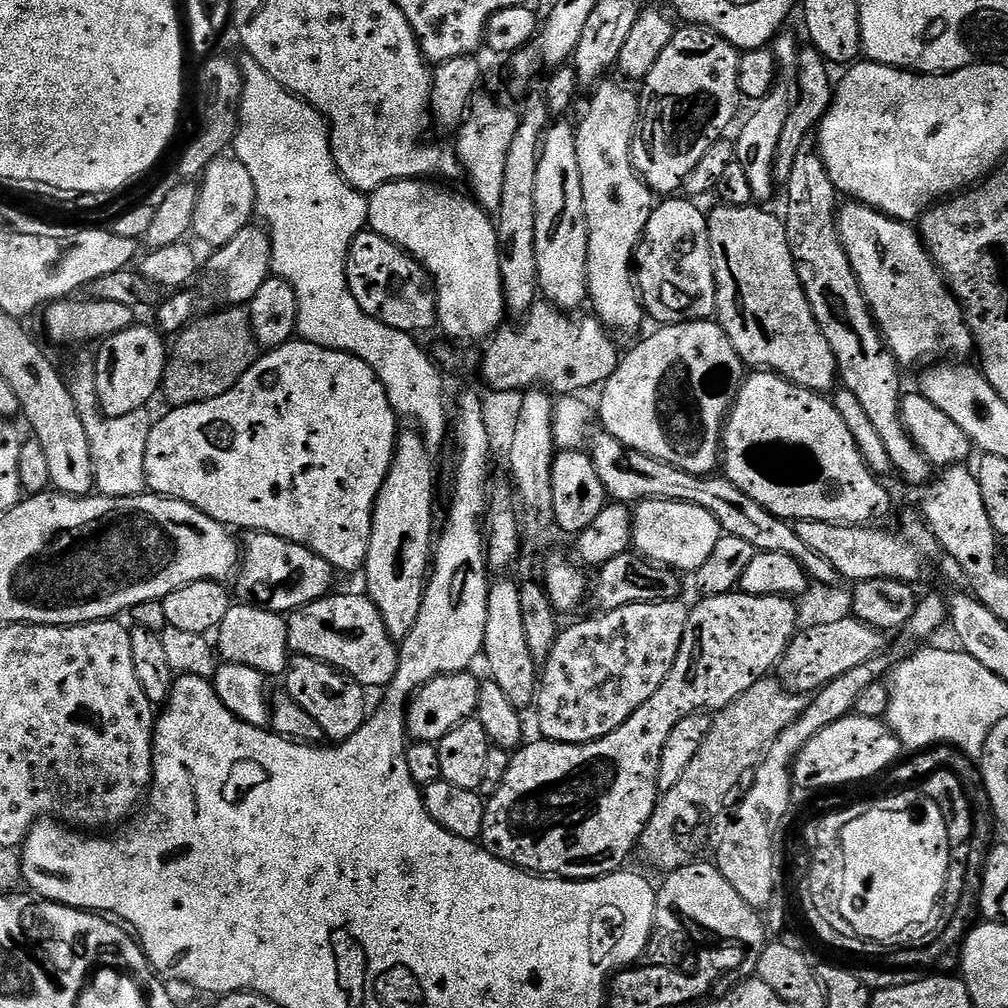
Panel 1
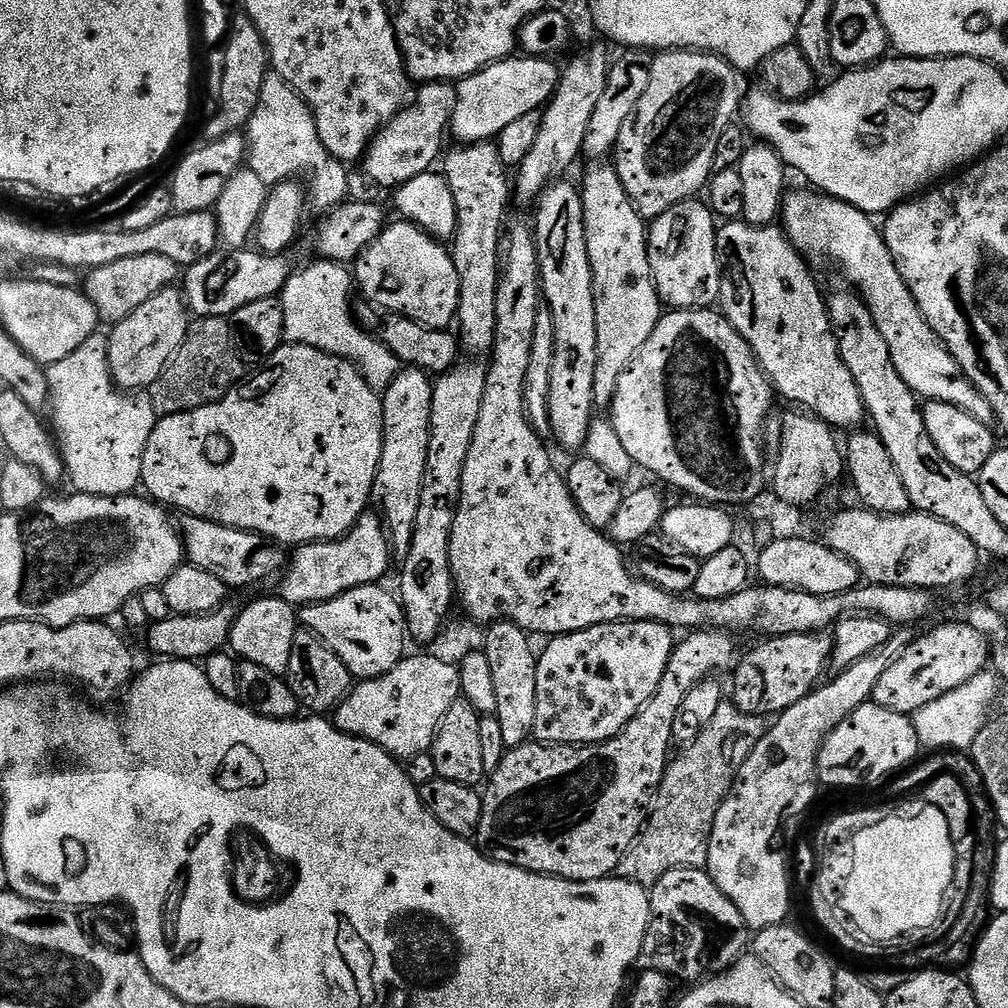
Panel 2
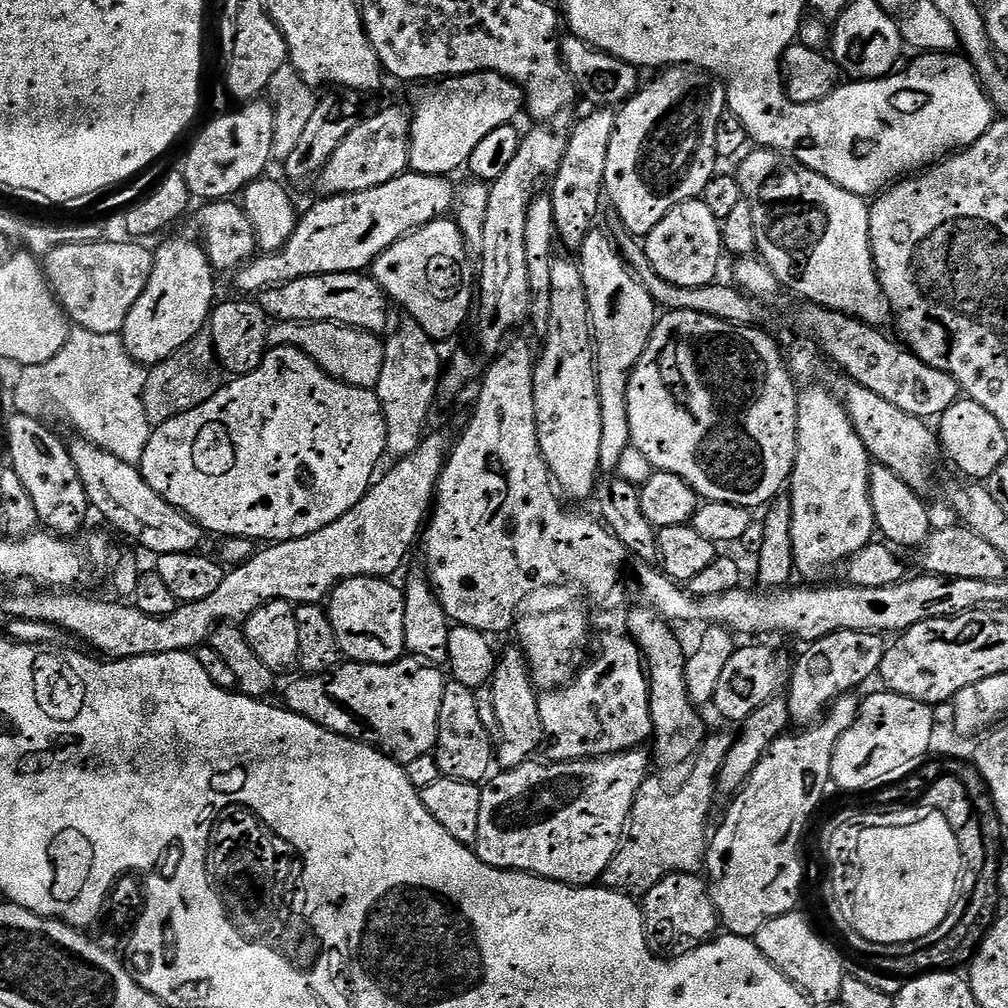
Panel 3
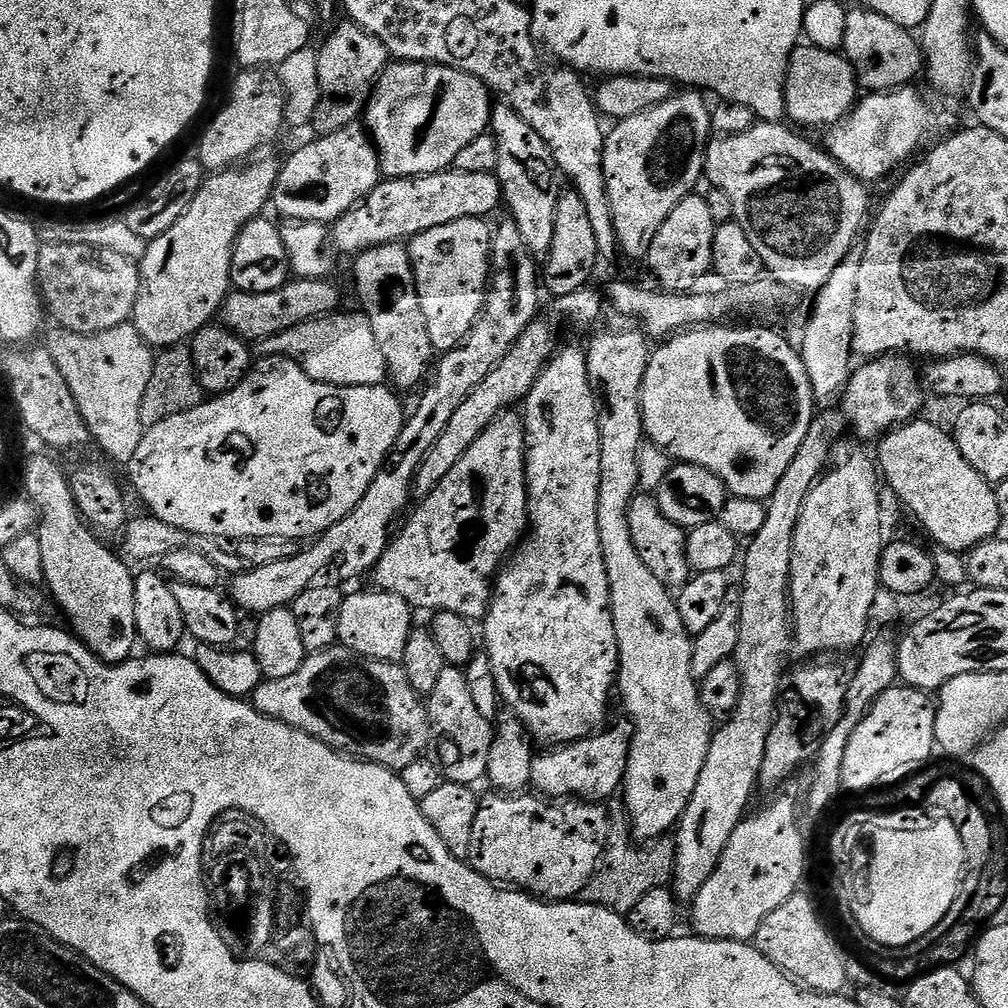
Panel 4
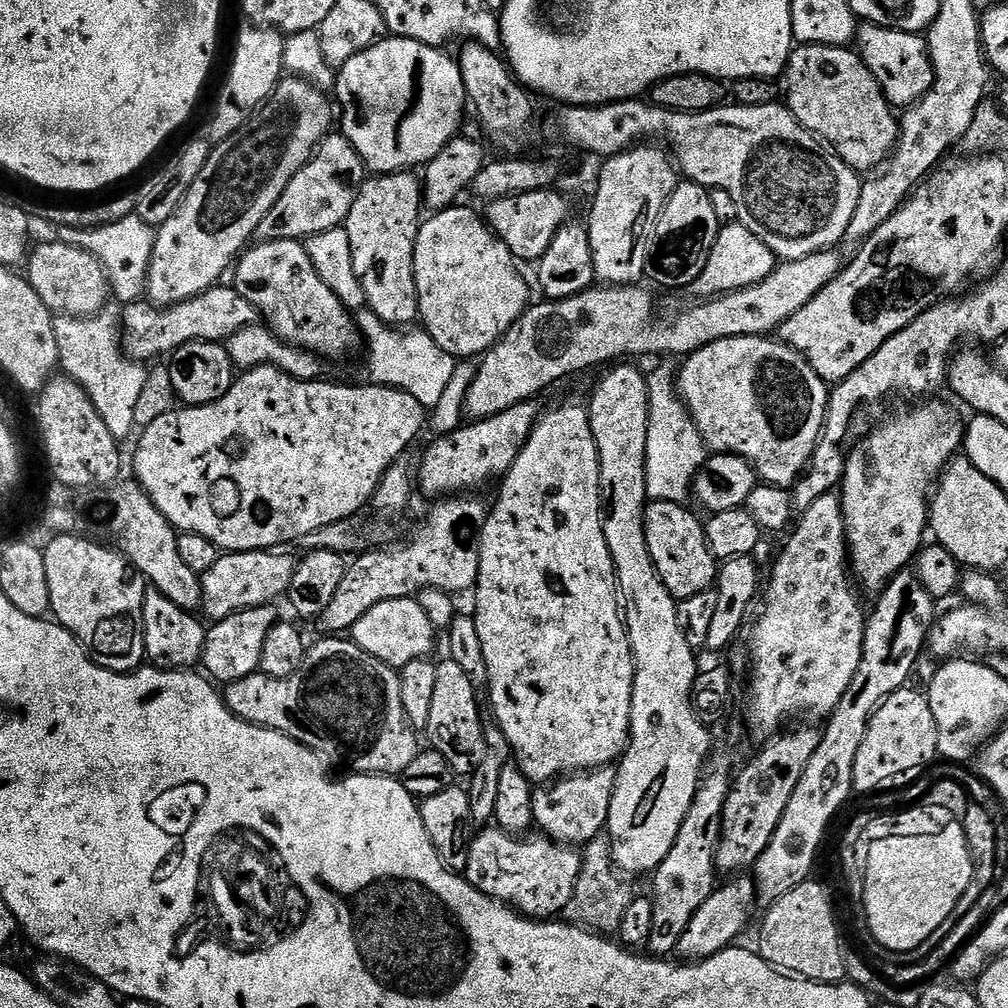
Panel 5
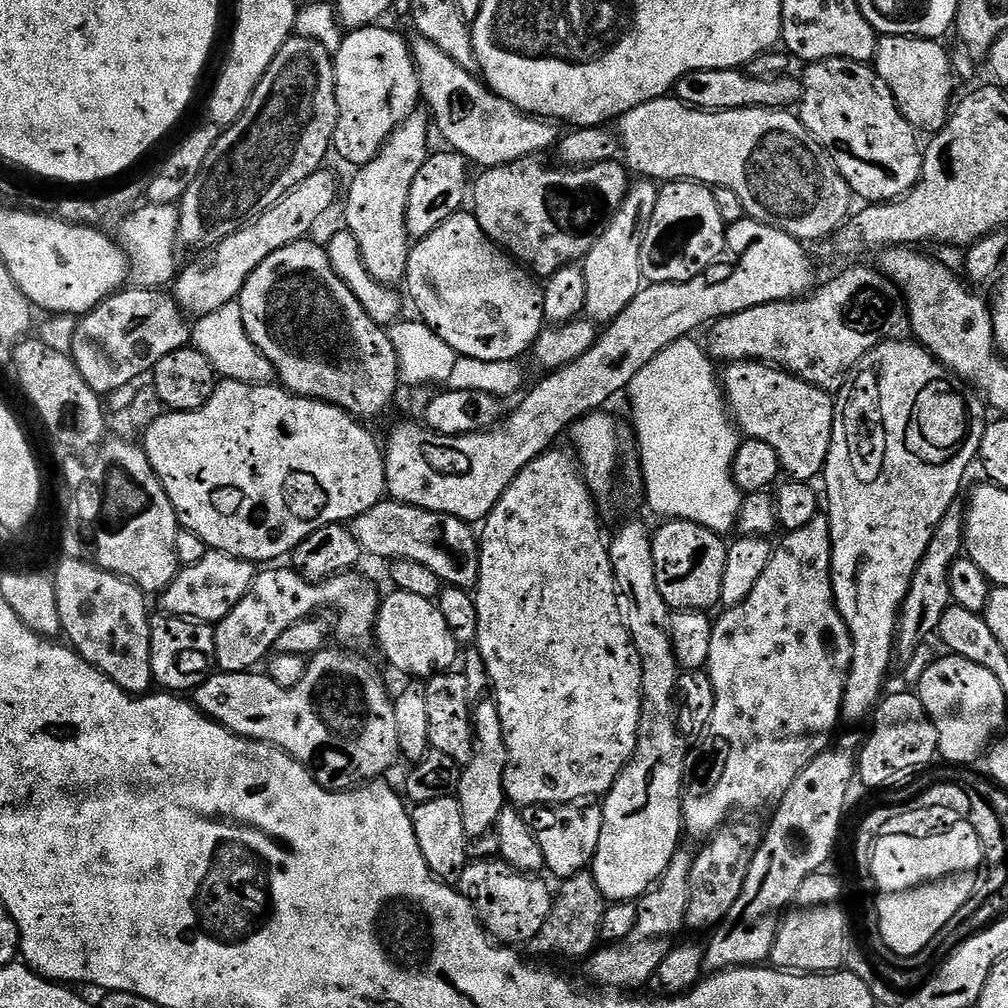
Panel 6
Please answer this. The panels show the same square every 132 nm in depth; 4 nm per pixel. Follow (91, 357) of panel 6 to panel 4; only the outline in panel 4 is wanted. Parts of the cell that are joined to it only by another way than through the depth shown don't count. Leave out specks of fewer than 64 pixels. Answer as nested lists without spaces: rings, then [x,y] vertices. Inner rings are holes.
[[[289,279],[287,284],[265,292],[229,291],[222,305],[223,327],[232,331],[236,336],[249,342],[259,342],[282,334],[294,326],[315,320],[337,311],[340,304],[340,288],[335,279],[302,280]]]

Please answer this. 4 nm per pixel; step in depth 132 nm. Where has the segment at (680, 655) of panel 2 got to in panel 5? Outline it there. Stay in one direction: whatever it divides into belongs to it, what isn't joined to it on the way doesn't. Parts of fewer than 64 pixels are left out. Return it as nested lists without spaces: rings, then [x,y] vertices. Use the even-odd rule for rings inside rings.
[[[488,826],[471,837],[468,865],[464,867],[463,875],[479,892],[515,908],[521,916],[539,922],[559,917],[570,902],[580,873],[580,857],[581,853],[575,847],[557,844],[543,834],[521,838]]]

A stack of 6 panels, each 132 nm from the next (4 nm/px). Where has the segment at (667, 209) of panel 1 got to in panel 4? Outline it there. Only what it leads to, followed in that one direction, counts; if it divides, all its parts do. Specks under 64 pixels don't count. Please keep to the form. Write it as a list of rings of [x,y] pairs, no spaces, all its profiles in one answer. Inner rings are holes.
[[[693,194],[674,206],[666,222],[662,222],[646,257],[646,265],[663,289],[673,292],[695,289],[699,285],[696,283],[707,272],[713,271],[712,247],[716,226],[714,218],[710,218],[710,206],[703,195]]]

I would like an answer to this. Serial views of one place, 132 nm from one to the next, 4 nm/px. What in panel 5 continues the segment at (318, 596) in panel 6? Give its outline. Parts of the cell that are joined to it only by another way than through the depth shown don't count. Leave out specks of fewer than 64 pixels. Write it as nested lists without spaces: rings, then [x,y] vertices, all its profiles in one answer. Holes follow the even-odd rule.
[[[272,604],[247,608],[234,613],[230,618],[215,621],[211,625],[212,628],[209,627],[205,631],[200,664],[203,671],[217,685],[223,686],[238,678],[246,678],[250,673],[259,669],[262,645],[266,642],[266,634],[270,634],[270,630],[278,622],[278,616],[276,616],[274,609]]]

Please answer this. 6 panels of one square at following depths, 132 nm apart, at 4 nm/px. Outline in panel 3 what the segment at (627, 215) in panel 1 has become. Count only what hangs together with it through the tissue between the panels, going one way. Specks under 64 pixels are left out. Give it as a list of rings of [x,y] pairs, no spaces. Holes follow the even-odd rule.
[[[593,230],[578,250],[582,282],[586,282],[586,298],[592,319],[596,350],[596,381],[602,410],[601,469],[619,469],[620,459],[630,447],[630,414],[628,387],[637,362],[656,328],[658,307],[651,294],[637,280],[637,275],[624,262],[624,255],[607,231]]]

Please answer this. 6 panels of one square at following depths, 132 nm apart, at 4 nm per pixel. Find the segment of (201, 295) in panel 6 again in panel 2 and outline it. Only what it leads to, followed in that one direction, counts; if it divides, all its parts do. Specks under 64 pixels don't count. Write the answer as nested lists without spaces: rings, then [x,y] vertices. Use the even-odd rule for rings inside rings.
[[[433,82],[420,84],[418,90],[420,93],[417,96],[415,93],[411,103],[378,133],[364,153],[362,167],[365,174],[374,183],[390,190],[397,190],[404,183],[429,171],[433,167],[432,163],[436,159],[437,163],[445,151],[444,136],[446,140],[456,109],[455,87],[448,82]]]

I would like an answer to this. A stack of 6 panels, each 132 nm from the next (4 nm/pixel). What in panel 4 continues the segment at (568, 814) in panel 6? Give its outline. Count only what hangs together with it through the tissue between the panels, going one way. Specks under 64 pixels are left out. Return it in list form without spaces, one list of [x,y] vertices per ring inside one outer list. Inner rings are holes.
[[[627,727],[607,728],[597,730],[591,736],[583,736],[572,744],[561,744],[537,754],[534,758],[534,770],[530,770],[531,787],[545,798],[579,798],[589,802],[604,802],[607,801],[607,796],[612,796],[615,792],[617,795],[621,791],[630,758],[632,733]]]

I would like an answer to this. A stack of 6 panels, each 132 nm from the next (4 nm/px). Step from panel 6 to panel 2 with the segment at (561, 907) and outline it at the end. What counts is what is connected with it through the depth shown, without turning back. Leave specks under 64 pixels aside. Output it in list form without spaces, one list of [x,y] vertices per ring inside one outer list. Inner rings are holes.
[[[735,702],[720,704],[714,713],[714,722],[681,751],[684,753],[677,760],[675,757],[669,763],[640,837],[622,858],[615,875],[650,890],[662,874],[670,874],[670,870],[707,869],[714,818],[722,802],[731,796],[736,777],[754,746],[762,742],[765,731],[765,717],[746,714]]]

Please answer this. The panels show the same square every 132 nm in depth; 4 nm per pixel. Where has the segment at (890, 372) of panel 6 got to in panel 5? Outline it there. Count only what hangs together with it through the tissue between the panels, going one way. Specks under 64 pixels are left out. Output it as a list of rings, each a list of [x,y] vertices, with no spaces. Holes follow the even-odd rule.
[[[936,398],[917,404],[920,404],[917,408],[874,429],[853,452],[851,449],[847,453],[844,462],[844,476],[838,495],[844,515],[844,539],[848,543],[850,572],[855,583],[861,589],[869,588],[872,594],[879,593],[889,580],[915,561],[916,553],[925,543],[924,532],[926,536],[930,524],[930,486],[939,481],[940,473],[952,463],[964,443],[965,421],[960,421],[959,414],[952,412],[950,405],[939,404]]]

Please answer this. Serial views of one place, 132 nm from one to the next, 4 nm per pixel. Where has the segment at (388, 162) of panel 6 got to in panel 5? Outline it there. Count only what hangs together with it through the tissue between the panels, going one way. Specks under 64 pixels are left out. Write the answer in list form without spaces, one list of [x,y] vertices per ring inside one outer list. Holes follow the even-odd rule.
[[[415,171],[385,172],[365,179],[360,192],[354,198],[354,206],[350,206],[348,219],[342,227],[350,238],[350,255],[354,258],[354,274],[358,274],[358,282],[362,282],[362,290],[366,290],[367,311],[378,314],[382,322],[393,326],[408,326],[419,317],[420,303],[414,278],[414,250],[416,239],[422,223],[422,180]]]

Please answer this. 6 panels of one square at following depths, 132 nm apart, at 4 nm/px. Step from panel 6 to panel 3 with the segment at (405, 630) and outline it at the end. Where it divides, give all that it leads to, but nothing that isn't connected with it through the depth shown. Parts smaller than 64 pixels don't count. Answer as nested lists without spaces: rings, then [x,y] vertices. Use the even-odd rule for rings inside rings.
[[[355,576],[340,583],[327,601],[326,611],[334,626],[334,634],[338,634],[338,646],[349,661],[358,664],[392,664],[405,655],[406,610],[404,609],[404,594],[397,585],[395,588],[392,583],[391,579],[379,576]]]

